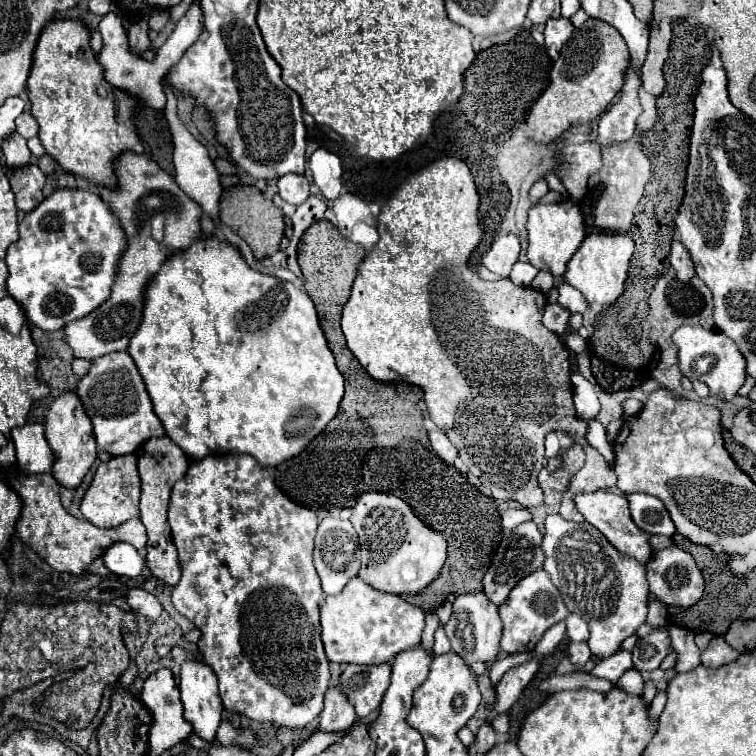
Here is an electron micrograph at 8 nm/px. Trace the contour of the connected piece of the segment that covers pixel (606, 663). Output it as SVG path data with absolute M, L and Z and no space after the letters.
M622 650L622 652L618 652L618 654L612 656L612 658L600 660L600 662L596 664L596 668L590 670L590 674L594 674L594 676L604 676L604 678L608 678L608 680L618 682L618 678L620 678L626 670L630 670L632 666L634 666L634 664L632 664L632 654L626 652L626 650Z

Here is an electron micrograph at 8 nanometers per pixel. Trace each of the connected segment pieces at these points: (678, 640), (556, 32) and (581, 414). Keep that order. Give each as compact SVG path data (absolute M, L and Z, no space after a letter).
M670 626L670 638L676 652L676 664L672 666L676 672L688 672L700 664L700 648L694 644L694 632Z
M548 18L544 24L544 36L546 36L546 46L556 46L562 48L566 40L570 40L570 34L574 32L574 26L568 18Z
M570 352L570 376L572 376L572 386L574 386L574 406L576 406L576 416L582 420L592 420L598 416L600 402L596 396L596 388L592 382L588 382L576 362L576 352Z

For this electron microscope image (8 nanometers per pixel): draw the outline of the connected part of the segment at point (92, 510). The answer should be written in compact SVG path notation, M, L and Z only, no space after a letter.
M114 456L108 462L102 462L96 468L94 480L80 504L80 510L86 520L90 520L98 528L116 528L122 522L130 518L138 518L138 500L140 500L140 478L138 478L138 466L136 456Z

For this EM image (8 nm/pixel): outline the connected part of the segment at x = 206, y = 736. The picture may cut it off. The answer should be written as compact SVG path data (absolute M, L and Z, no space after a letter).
M186 660L180 672L180 696L184 718L192 724L192 732L212 744L222 720L222 700L216 674L204 662Z

